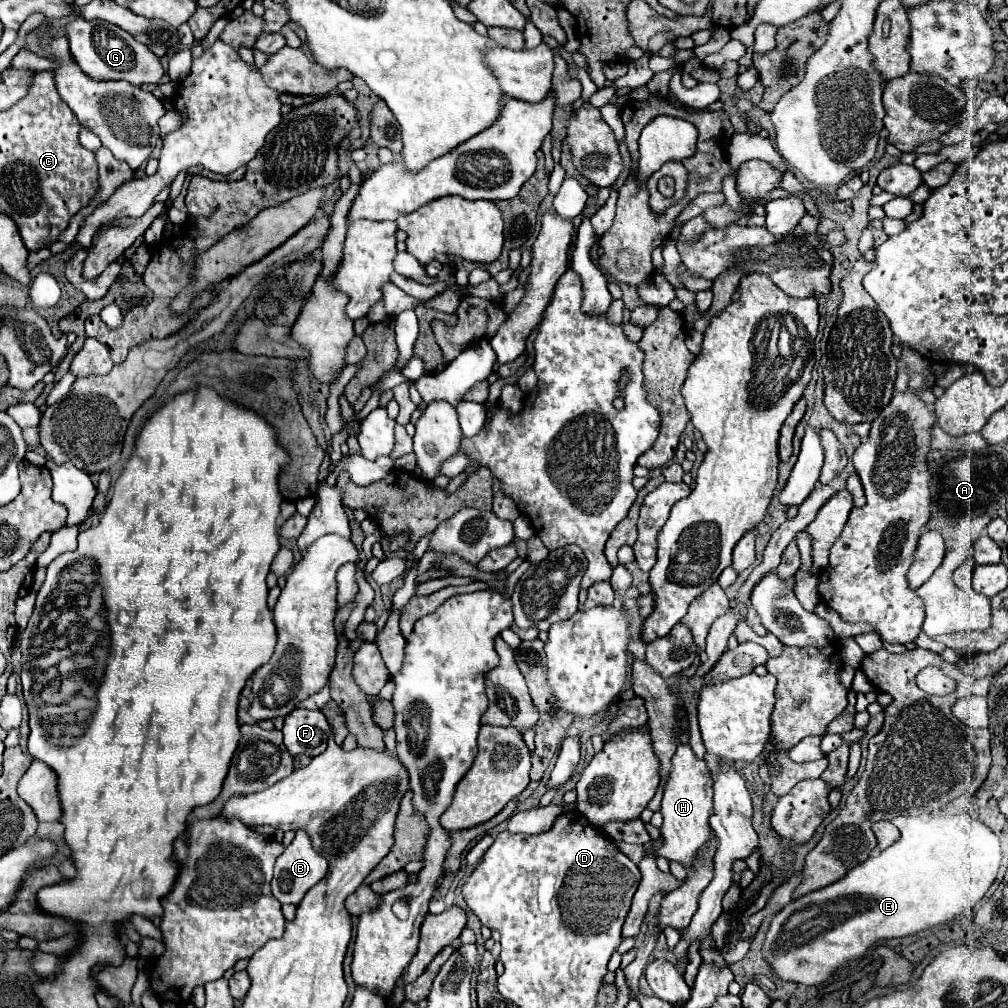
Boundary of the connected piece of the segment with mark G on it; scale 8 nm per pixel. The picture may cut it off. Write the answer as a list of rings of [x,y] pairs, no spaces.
[[[73,18],[67,28],[69,48],[79,64],[79,68],[93,80],[125,80],[133,86],[143,84],[159,84],[165,70],[159,58],[141,42],[135,42],[131,34],[119,30],[119,26],[111,26],[109,22],[83,22],[81,18]]]

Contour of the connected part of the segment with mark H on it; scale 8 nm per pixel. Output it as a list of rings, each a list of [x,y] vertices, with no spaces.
[[[681,744],[677,746],[677,752],[673,756],[673,770],[665,786],[663,802],[661,802],[661,814],[663,814],[663,826],[661,826],[661,836],[663,836],[663,846],[655,852],[657,856],[665,856],[667,860],[677,860],[683,866],[693,866],[697,860],[695,854],[701,850],[707,840],[711,840],[713,832],[709,828],[709,816],[711,816],[711,770],[705,760],[699,760],[691,746]]]

